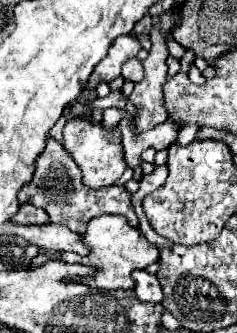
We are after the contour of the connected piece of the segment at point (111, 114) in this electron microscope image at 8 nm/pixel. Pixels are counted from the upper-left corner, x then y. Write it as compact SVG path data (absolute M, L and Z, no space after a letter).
M108 108L104 110L104 116L101 124L108 128L117 126L117 123L119 123L123 116L124 110L119 110L118 108Z

